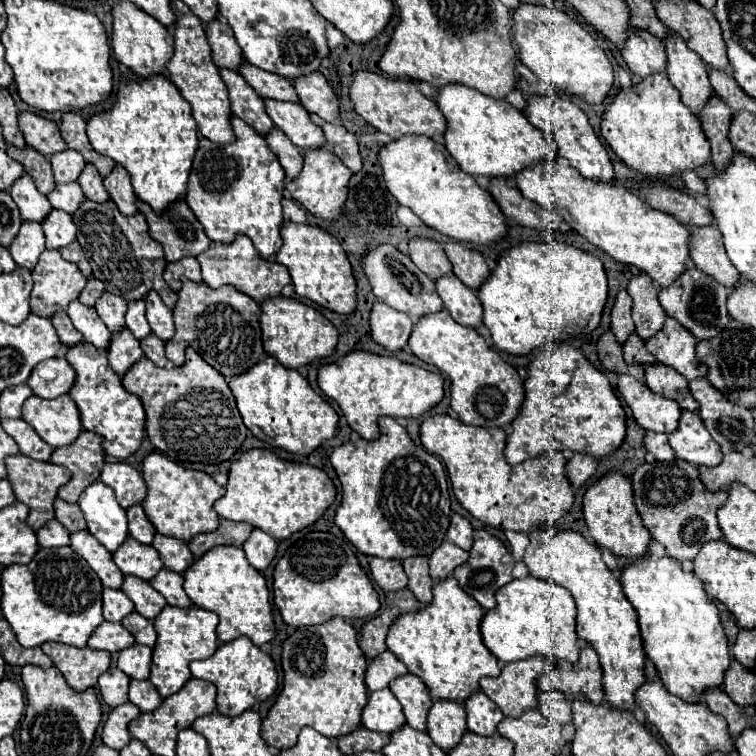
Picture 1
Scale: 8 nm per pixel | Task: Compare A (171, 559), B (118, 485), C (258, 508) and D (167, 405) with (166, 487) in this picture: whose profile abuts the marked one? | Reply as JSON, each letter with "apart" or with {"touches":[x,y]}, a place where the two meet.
{"A":{"touches":[172,537]},"B":{"touches":[145,485]},"C":{"touches":[216,501]},"D":{"touches":[167,456]}}

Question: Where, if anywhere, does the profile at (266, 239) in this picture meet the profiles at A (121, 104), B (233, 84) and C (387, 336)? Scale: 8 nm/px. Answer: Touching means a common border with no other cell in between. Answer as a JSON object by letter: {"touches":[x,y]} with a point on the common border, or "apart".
{"A":{"touches":[191,168]},"B":{"touches":[249,125]},"C":"apart"}

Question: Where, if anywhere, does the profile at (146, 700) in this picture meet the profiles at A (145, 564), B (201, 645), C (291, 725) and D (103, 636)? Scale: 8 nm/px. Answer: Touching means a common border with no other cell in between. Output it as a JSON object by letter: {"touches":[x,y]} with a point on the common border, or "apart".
{"A":"apart","B":{"touches":[155,688]},"C":"apart","D":"apart"}

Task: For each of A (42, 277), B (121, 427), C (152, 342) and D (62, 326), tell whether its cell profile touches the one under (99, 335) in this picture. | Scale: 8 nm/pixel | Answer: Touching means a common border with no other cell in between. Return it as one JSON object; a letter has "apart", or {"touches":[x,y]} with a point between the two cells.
{"A":{"touches":[70,303]},"B":{"touches":[94,345]},"C":"apart","D":{"touches":[73,325]}}

